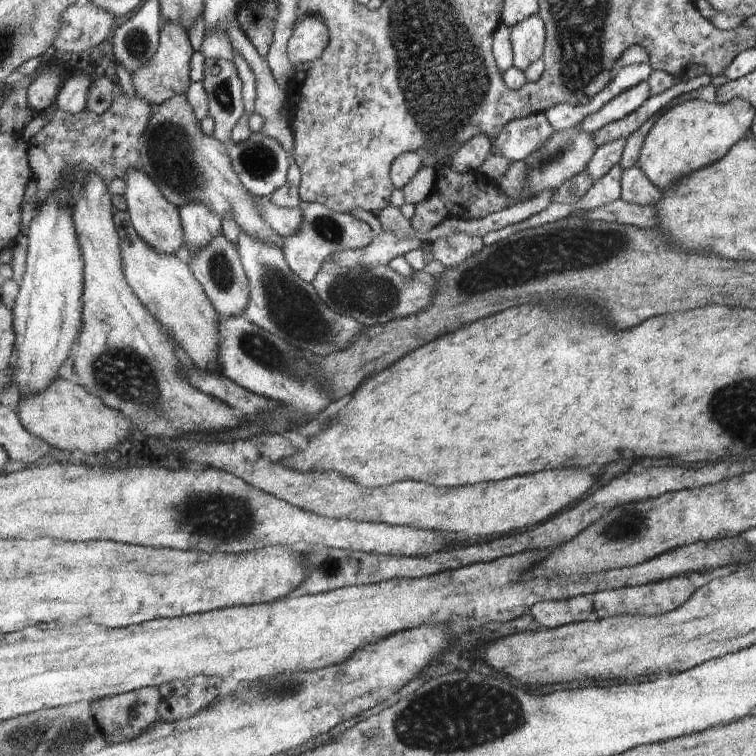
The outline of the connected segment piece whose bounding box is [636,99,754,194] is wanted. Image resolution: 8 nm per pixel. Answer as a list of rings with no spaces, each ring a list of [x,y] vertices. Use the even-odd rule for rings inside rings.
[[[684,99],[661,112],[644,139],[636,166],[664,194],[680,178],[718,162],[730,150],[730,146],[734,146],[751,130],[753,118],[754,108],[744,100],[708,104],[698,99]]]

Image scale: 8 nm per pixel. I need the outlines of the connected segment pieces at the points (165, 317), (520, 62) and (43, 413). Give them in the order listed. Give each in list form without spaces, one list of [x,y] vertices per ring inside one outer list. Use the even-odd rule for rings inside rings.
[[[127,211],[113,214],[114,226],[120,238],[122,272],[138,300],[160,323],[161,329],[175,345],[188,354],[192,364],[206,372],[220,372],[218,368],[218,312],[189,265],[175,254],[158,254],[150,244],[136,234]]]
[[[538,13],[510,29],[513,66],[526,72],[526,68],[543,56],[545,24]]]
[[[60,377],[43,390],[42,394],[19,396],[18,416],[22,426],[30,434],[68,455],[74,450],[81,450],[86,454],[108,453],[124,442],[130,429],[134,427],[121,412],[104,406],[100,398],[88,394],[88,390],[84,390],[74,380],[63,380]]]

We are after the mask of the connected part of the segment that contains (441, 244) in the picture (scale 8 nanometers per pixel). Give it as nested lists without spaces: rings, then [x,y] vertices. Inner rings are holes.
[[[450,232],[448,236],[431,242],[428,248],[435,260],[444,264],[446,268],[452,268],[462,264],[466,258],[472,258],[474,254],[478,254],[484,248],[484,243],[482,238],[466,236],[466,232]]]

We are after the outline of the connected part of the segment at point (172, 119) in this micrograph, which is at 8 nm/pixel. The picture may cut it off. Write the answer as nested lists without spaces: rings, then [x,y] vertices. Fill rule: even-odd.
[[[178,94],[157,107],[149,117],[140,140],[138,167],[150,176],[162,196],[176,208],[188,202],[204,204],[218,216],[218,220],[232,216],[239,230],[244,230],[250,238],[274,244],[282,250],[284,237],[276,234],[264,222],[262,214],[258,214],[258,206],[254,202],[256,195],[242,186],[234,172],[228,149],[213,136],[202,132],[200,120],[194,116],[185,95]]]

